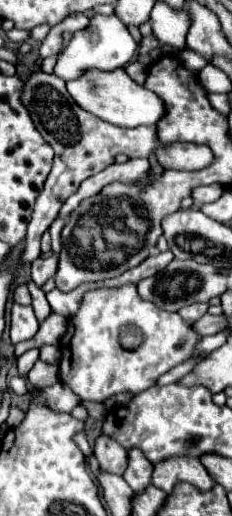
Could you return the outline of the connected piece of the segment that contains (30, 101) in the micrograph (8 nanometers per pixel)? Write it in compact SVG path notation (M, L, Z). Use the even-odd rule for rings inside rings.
M32 71L22 89L20 97L22 105L28 109L36 129L40 135L50 143L54 149L54 165L52 171L44 183L42 193L38 195L32 211L32 219L28 223L26 231L26 241L24 241L24 251L20 255L20 261L26 265L32 265L32 261L40 255L40 237L42 233L50 227L50 223L56 219L62 203L78 191L78 185L90 177L106 169L108 165L114 163L114 155L124 153L129 158L146 158L154 155L159 164L165 169L180 167L188 171L200 171L209 166L213 161L213 153L206 145L196 145L196 143L176 142L168 146L160 142L156 129L150 127L136 127L136 129L124 129L124 127L114 127L92 113L86 113L76 101L70 97L66 91L66 83L44 71Z

